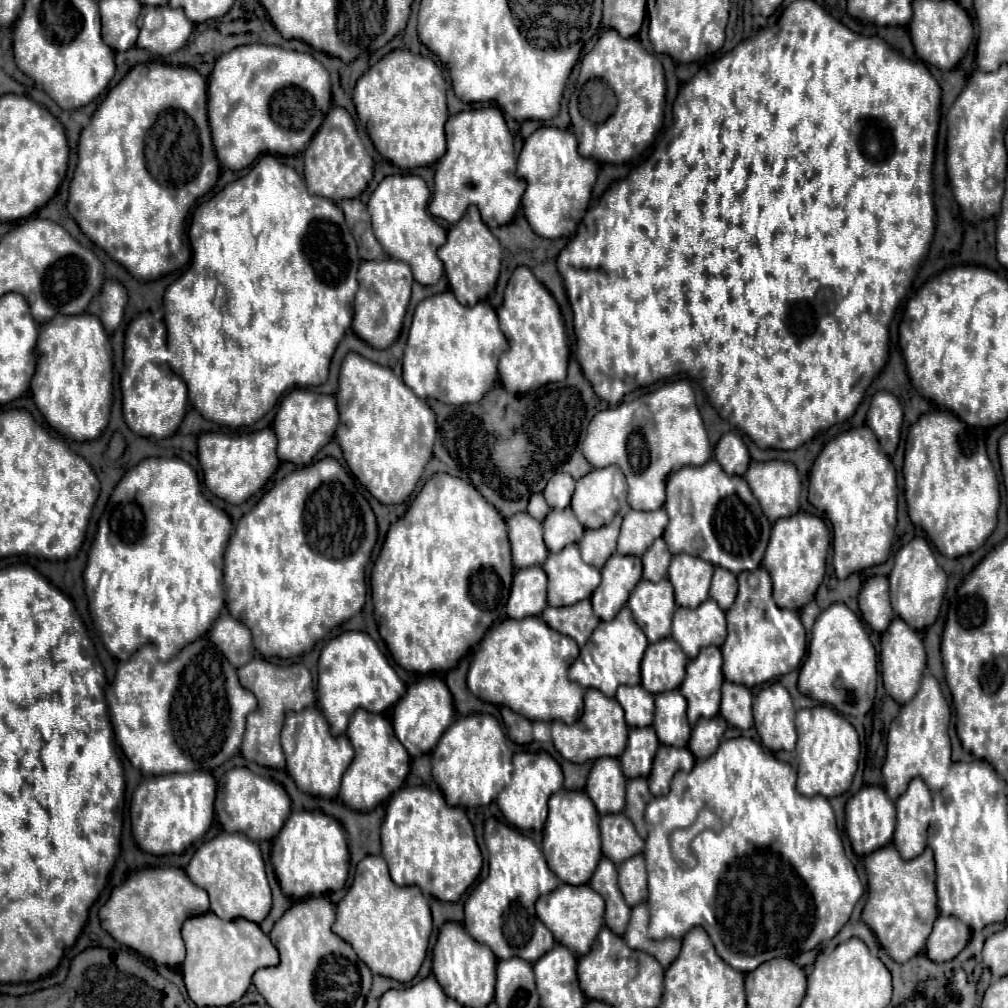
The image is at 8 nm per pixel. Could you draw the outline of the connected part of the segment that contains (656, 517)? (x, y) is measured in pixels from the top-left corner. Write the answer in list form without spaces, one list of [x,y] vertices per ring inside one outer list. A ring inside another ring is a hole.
[[[663,508],[653,512],[629,510],[623,516],[617,552],[643,556],[645,550],[653,544],[653,540],[663,534],[665,526],[667,526],[667,512]]]

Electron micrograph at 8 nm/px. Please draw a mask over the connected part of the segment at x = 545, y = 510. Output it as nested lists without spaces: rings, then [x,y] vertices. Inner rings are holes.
[[[533,494],[531,496],[531,500],[529,500],[529,508],[527,508],[527,512],[535,518],[535,520],[543,520],[547,514],[549,514],[549,506],[547,506],[547,502],[545,502],[545,498],[543,498],[543,494]]]

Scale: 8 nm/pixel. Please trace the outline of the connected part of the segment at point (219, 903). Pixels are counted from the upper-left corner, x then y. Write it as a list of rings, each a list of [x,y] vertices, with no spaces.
[[[221,832],[213,840],[205,842],[185,868],[187,876],[207,890],[211,898],[211,910],[223,920],[247,918],[251,922],[261,922],[271,910],[271,888],[265,876],[265,864],[259,846],[245,834]]]

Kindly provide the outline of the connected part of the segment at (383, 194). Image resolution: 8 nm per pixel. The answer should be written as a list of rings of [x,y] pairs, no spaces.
[[[387,176],[377,190],[371,194],[367,210],[373,220],[373,232],[383,246],[383,250],[405,264],[411,266],[413,278],[419,284],[437,284],[443,276],[443,262],[437,256],[437,248],[445,244],[447,232],[439,226],[427,210],[429,188],[421,176]]]

